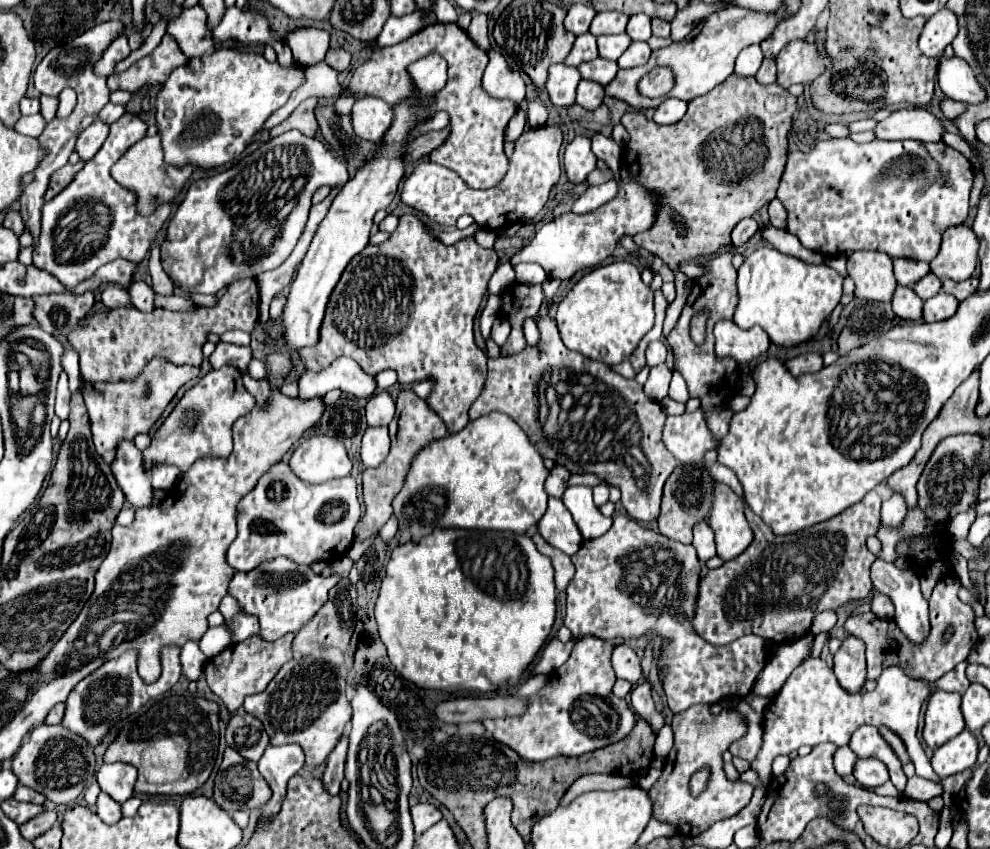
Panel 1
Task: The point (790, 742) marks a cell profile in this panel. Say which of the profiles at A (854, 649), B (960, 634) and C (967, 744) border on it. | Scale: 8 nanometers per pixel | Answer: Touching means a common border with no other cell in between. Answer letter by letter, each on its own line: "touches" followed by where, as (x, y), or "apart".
A: touches (840, 684)
B: touches (901, 668)
C: touches (934, 770)

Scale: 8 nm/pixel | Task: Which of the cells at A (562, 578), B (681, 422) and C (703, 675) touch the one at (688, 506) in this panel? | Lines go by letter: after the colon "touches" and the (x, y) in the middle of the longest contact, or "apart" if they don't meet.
A: apart
B: touches (690, 463)
C: touches (673, 540)

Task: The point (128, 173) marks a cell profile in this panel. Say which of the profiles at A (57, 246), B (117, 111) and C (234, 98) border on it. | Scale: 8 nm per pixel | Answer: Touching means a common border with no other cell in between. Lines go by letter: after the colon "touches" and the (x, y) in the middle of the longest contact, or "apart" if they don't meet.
A: touches (129, 189)
B: apart
C: touches (163, 157)

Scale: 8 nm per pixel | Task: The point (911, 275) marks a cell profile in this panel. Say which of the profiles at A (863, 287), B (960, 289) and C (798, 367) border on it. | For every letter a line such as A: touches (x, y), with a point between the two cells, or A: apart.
A: touches (893, 273)
B: apart
C: apart

